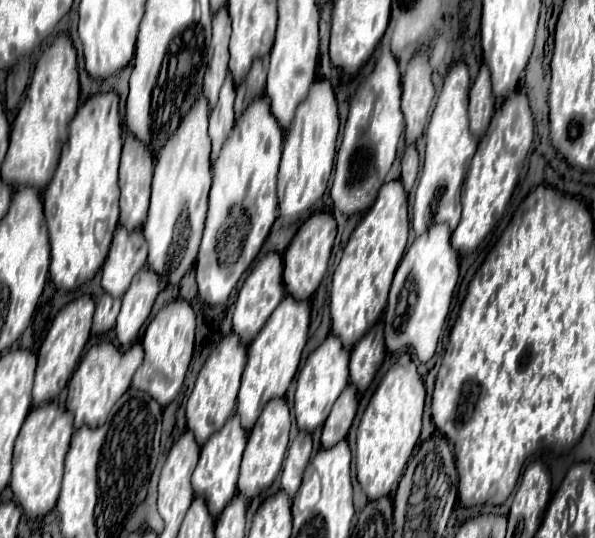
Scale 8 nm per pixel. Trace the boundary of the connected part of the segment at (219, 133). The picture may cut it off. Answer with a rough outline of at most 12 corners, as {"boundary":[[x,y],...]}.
{"boundary":[[230,73],[210,113],[212,161],[234,125],[236,85]]}

